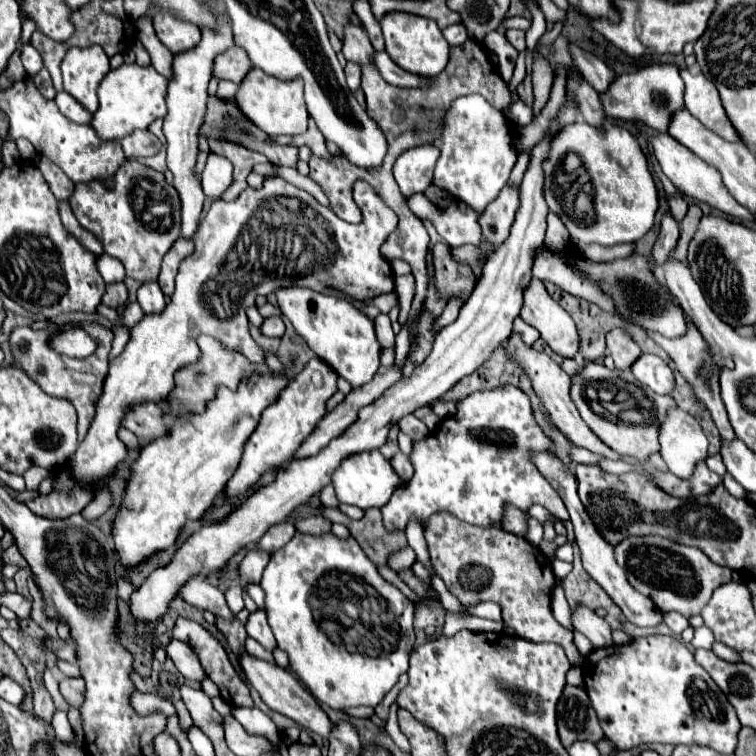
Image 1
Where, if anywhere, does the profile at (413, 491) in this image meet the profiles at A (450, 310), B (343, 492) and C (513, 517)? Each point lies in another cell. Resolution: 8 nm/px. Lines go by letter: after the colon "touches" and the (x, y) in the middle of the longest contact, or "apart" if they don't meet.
A: apart
B: touches (390, 497)
C: touches (514, 508)

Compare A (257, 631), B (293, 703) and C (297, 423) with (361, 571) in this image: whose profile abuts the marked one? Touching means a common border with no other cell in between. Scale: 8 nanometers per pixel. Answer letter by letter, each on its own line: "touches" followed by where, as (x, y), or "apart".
A: touches (270, 627)
B: touches (304, 686)
C: apart

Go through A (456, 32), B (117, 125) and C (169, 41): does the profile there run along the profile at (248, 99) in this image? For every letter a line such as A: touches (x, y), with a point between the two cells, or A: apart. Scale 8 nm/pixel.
A: apart
B: apart
C: apart

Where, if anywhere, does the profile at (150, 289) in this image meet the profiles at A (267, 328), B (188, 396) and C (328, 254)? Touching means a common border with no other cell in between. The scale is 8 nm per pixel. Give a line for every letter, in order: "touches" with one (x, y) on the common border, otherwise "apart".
A: apart
B: apart
C: touches (160, 311)

